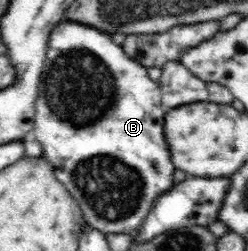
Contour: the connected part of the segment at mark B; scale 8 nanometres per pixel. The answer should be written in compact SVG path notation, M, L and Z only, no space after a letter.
M65 18L61 22L57 22L52 34L49 34L48 49L46 50L45 62L43 62L40 84L39 96L35 103L36 113L34 114L33 130L35 138L42 144L42 156L45 156L57 168L55 170L57 180L63 182L65 188L71 192L71 196L79 202L79 206L83 210L83 216L85 216L85 222L91 228L99 230L105 235L133 234L143 225L159 195L171 190L171 187L175 184L173 162L169 162L169 150L165 150L165 142L161 142L161 118L165 118L163 116L165 112L161 108L162 90L160 84L149 77L146 67L139 62L133 62L126 52L121 50L121 46L117 46L111 38L111 34Z

